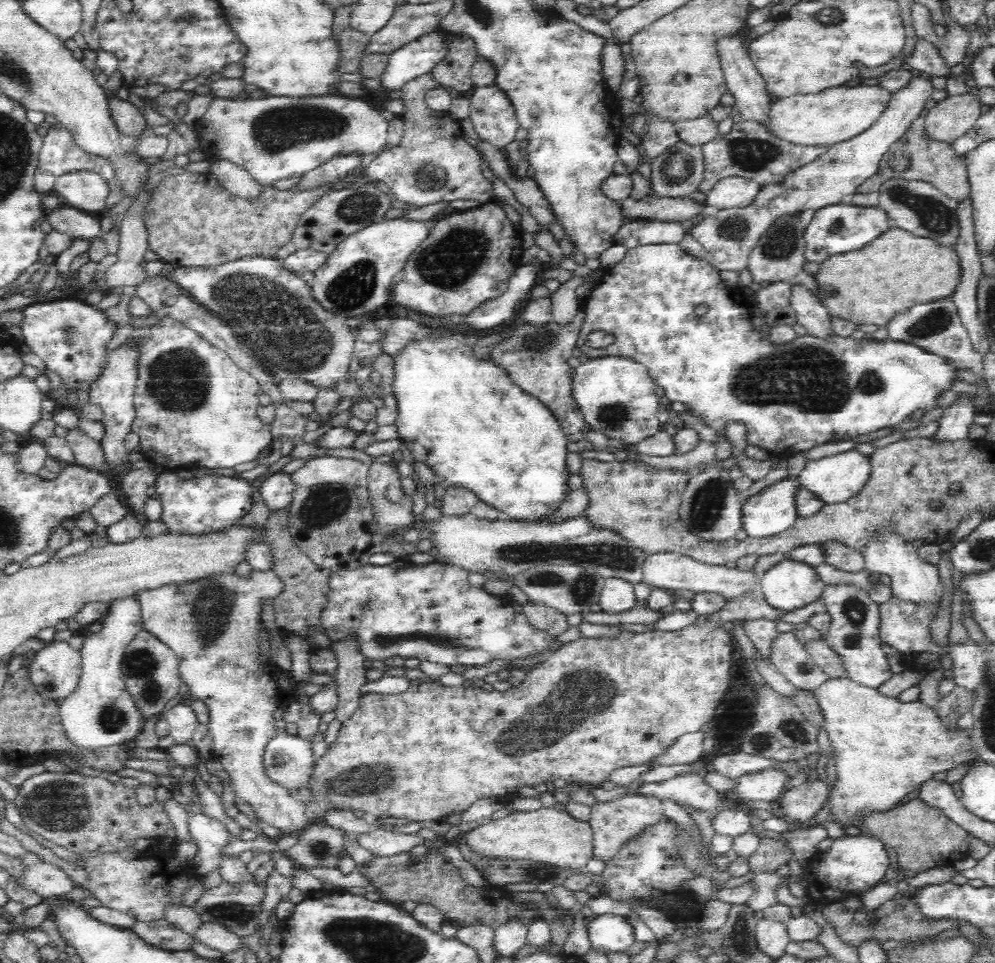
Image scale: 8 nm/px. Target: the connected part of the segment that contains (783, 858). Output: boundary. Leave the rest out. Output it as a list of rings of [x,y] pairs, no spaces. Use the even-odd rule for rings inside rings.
[[[762,836],[756,852],[747,858],[752,874],[775,872],[793,859],[792,849],[783,841]]]

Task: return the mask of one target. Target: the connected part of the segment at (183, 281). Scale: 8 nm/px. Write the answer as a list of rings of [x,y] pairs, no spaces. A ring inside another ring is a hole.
[[[252,256],[219,266],[176,266],[172,280],[194,302],[220,317],[254,352],[254,356],[258,358],[257,362],[276,383],[283,378],[301,378],[322,389],[335,386],[341,378],[348,377],[348,365],[354,348],[353,328],[344,325],[337,316],[318,304],[308,283],[301,275],[286,270],[282,260]]]

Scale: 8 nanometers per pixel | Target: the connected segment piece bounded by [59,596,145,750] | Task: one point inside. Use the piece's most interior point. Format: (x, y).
(100, 713)

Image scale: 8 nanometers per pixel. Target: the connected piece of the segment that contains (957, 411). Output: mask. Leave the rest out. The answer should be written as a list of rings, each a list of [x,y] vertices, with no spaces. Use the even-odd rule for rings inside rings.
[[[959,395],[959,398],[951,406],[943,409],[933,440],[958,442],[962,438],[967,438],[968,428],[978,413],[973,403],[975,398],[976,396],[962,397]]]

